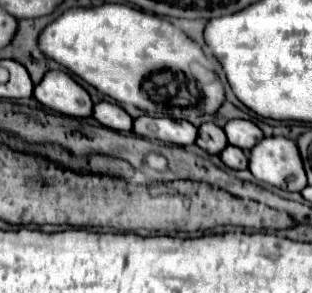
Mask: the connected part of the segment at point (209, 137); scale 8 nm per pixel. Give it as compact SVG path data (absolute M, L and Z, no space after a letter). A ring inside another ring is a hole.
M210 121L210 123L202 123L202 125L198 127L196 145L198 145L200 149L204 149L206 153L210 153L210 155L218 155L218 153L228 145L226 133L224 133L222 127L218 127L218 125L212 123L212 121Z

